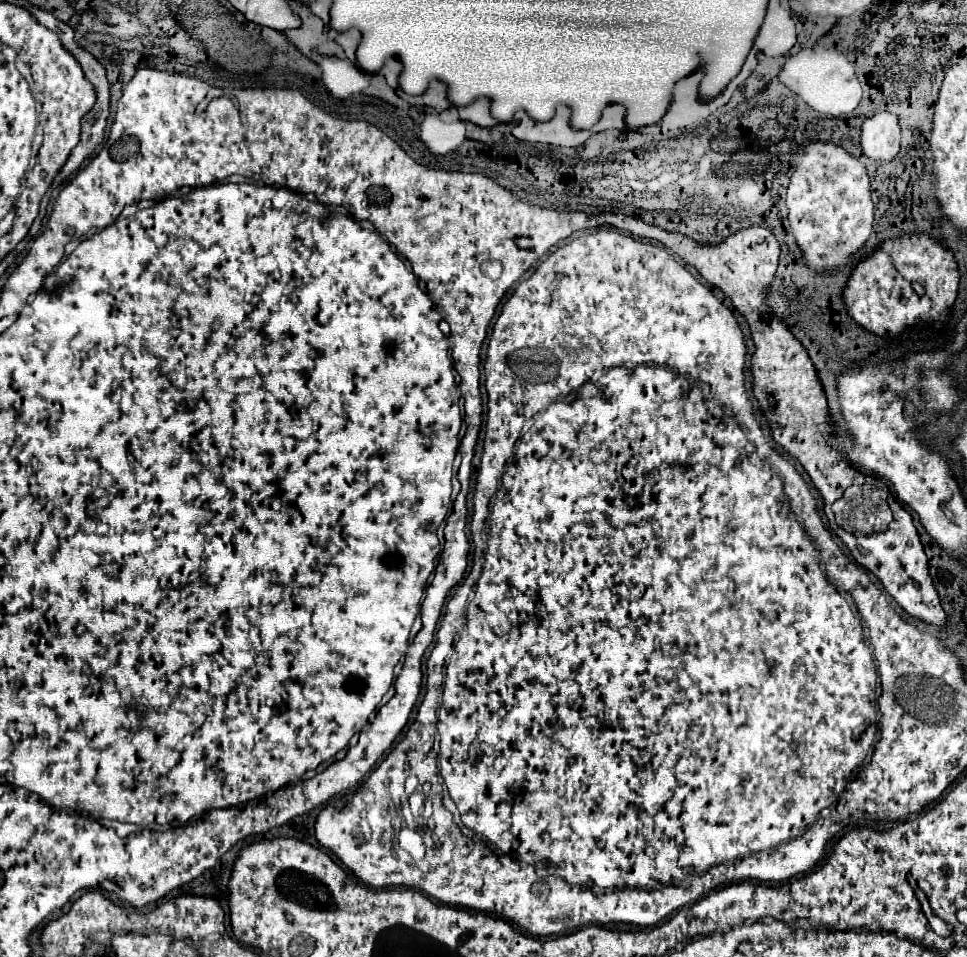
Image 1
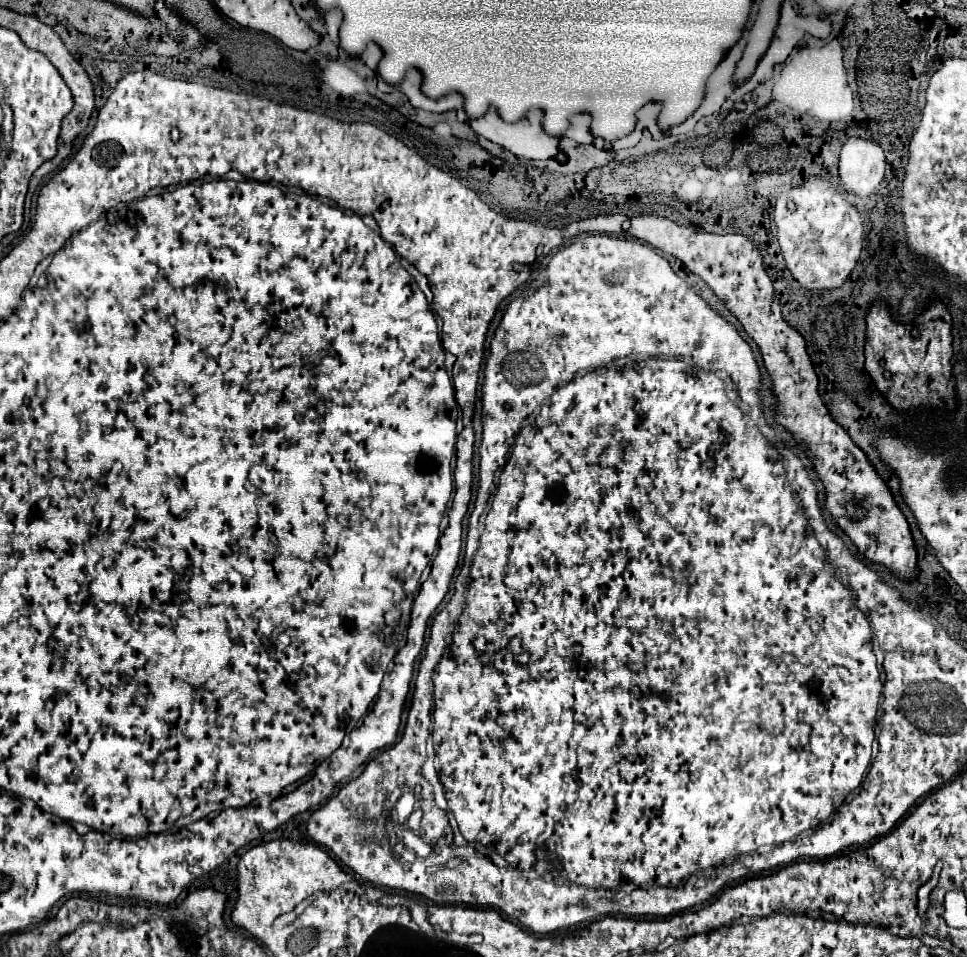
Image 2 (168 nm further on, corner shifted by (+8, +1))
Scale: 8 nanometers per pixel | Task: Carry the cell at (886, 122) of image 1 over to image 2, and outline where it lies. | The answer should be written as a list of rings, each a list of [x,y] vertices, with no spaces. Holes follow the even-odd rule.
[[[850,137],[840,153],[840,189],[858,197],[874,193],[884,179],[884,155],[884,149],[876,141]]]

